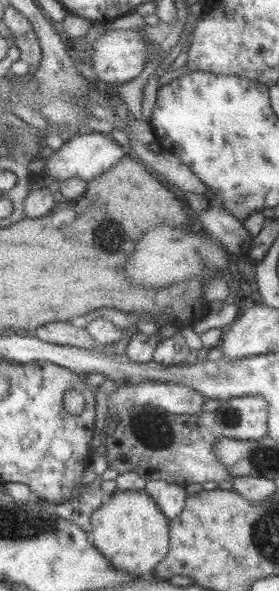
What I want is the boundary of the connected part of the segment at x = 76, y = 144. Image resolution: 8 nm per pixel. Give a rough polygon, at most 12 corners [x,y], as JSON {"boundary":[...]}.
{"boundary":[[77,133],[44,159],[44,177],[90,181],[126,147],[108,133]]}

